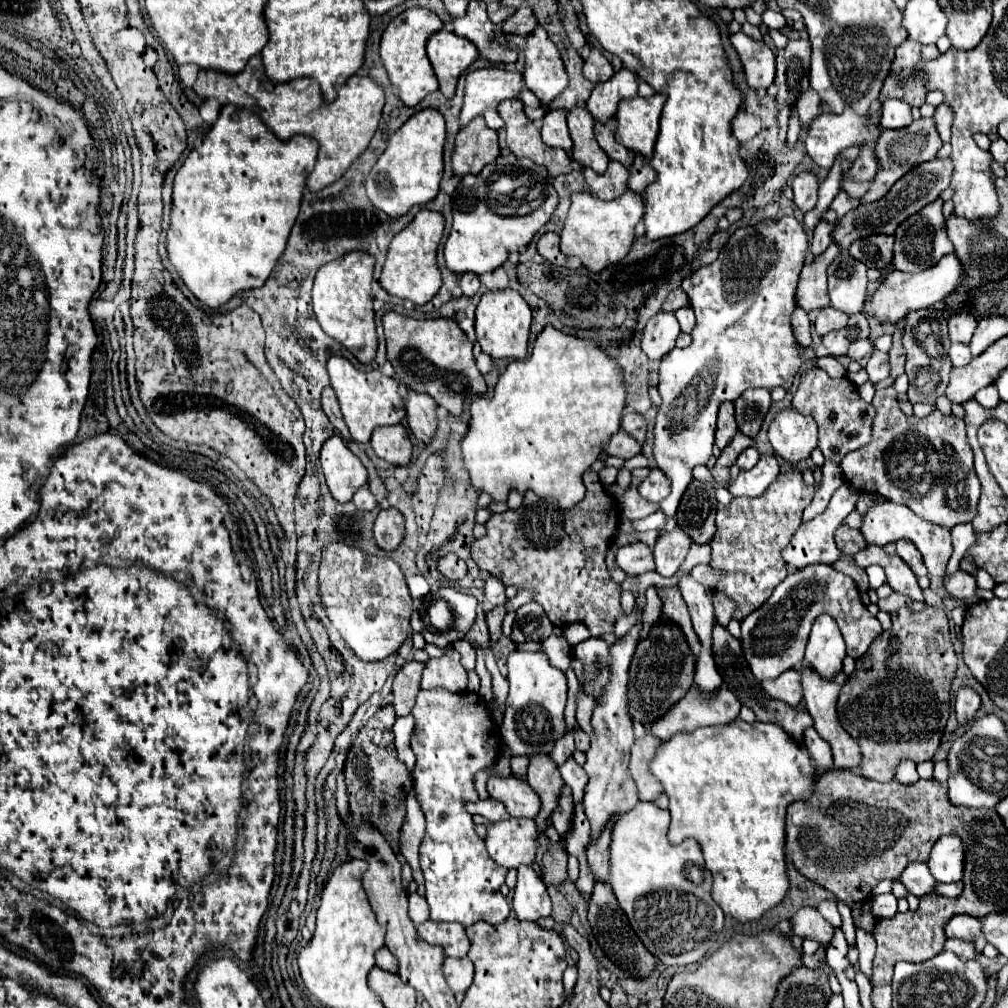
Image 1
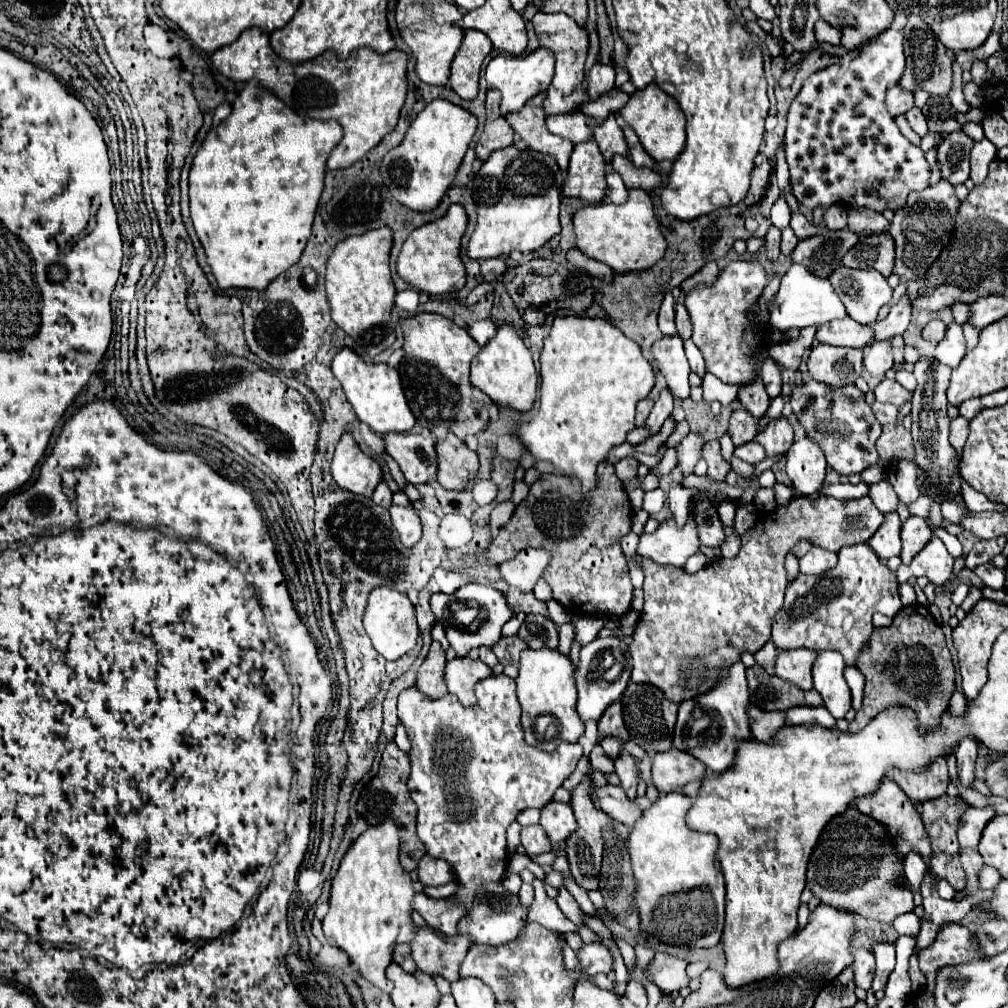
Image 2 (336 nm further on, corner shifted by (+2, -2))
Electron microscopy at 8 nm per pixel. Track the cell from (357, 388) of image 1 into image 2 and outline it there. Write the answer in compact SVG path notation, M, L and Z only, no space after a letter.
M345 347L333 359L333 375L343 385L343 391L349 403L353 405L357 417L363 423L367 423L375 433L381 433L381 435L391 433L391 431L405 433L405 431L411 431L411 427L415 425L415 417L403 395L403 385L401 385L397 369L389 367L387 363L369 365L355 351Z

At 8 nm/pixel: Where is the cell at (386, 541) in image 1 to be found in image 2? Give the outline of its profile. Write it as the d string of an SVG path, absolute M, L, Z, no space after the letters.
M397 491L393 495L393 505L389 507L389 513L395 529L399 531L401 543L405 547L413 547L421 539L421 521L413 503L403 491Z

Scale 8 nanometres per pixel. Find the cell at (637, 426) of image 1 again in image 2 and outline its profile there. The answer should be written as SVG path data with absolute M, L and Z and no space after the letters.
M643 399L637 403L637 419L635 419L635 425L637 427L643 427L645 421L647 421L647 415L651 413L651 407L653 407L653 401L651 399Z

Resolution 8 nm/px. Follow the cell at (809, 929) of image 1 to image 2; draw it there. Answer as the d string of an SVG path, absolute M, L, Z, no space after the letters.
M853 947L853 971L855 971L855 983L857 987L861 989L871 989L871 981L875 977L875 959L873 959L873 953L871 951L865 951L865 949L857 949Z

